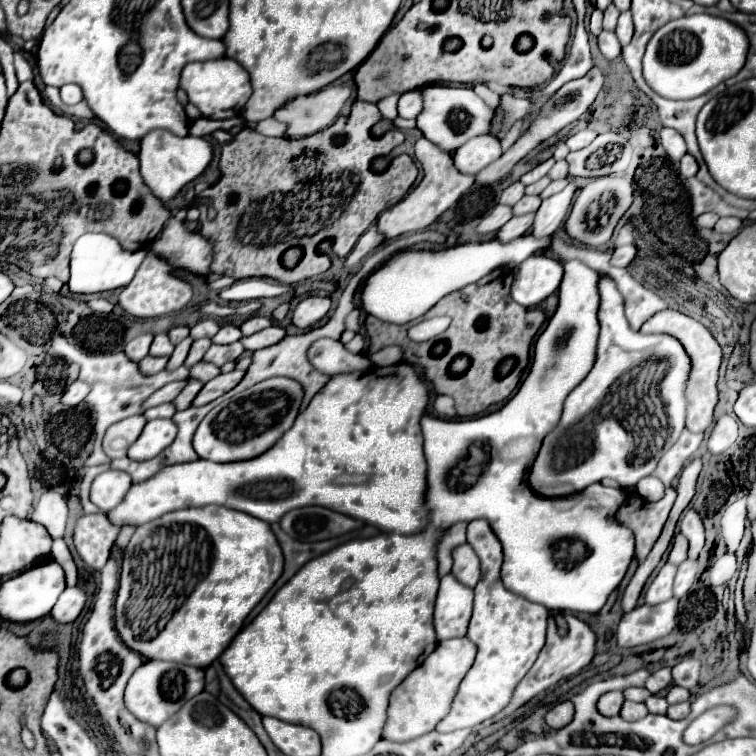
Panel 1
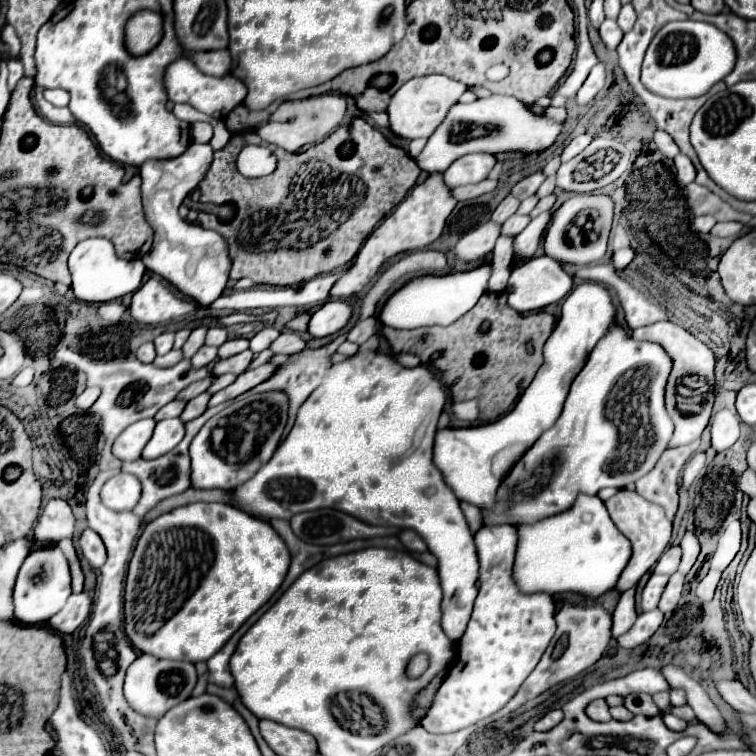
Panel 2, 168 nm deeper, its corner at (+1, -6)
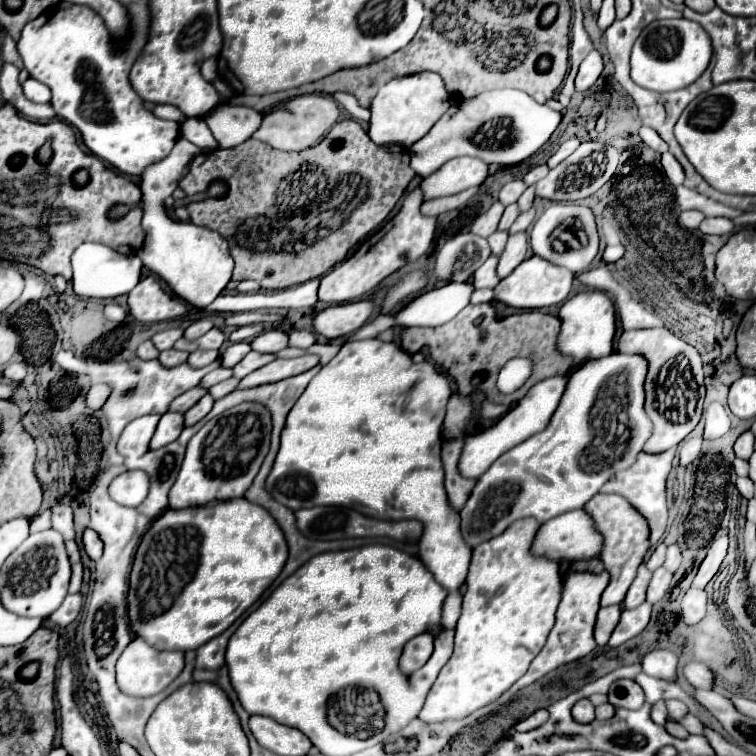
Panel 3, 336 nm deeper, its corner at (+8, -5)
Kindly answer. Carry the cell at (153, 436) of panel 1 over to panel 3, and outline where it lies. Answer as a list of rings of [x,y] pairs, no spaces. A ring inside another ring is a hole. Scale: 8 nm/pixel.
[[[164,413],[160,423],[158,423],[158,429],[152,437],[152,443],[150,443],[150,449],[160,449],[172,441],[176,441],[180,437],[184,429],[184,413]]]

